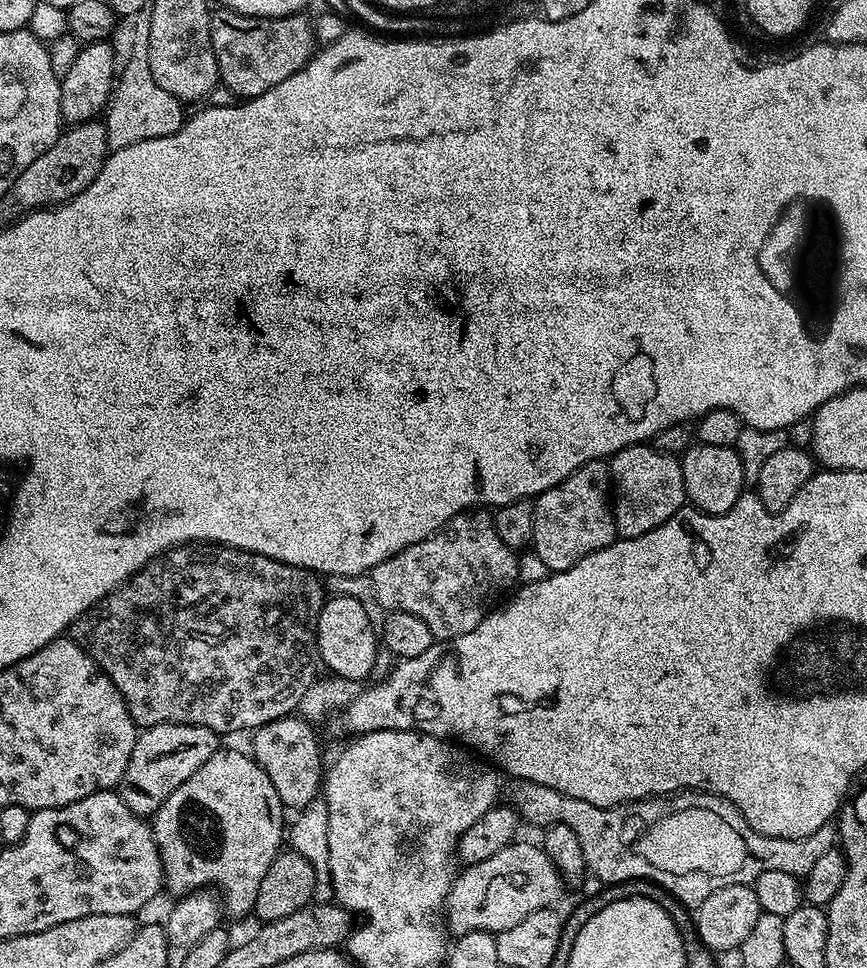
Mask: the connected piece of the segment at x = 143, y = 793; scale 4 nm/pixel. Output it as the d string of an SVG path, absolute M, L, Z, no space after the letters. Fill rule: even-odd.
M159 724L153 728L145 728L137 735L134 750L130 754L130 762L122 774L118 791L122 802L134 814L145 818L155 817L156 812L221 747L221 737L206 726L193 724Z

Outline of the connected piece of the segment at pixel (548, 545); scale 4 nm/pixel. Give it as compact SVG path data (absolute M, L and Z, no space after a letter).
M595 460L570 474L558 486L540 493L532 505L534 534L531 551L546 562L549 573L570 570L591 552L610 546L617 539L614 508L610 503L610 468L605 461Z

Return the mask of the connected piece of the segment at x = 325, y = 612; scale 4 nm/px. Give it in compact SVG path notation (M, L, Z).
M343 594L329 595L325 599L316 623L316 650L323 667L325 664L331 675L357 682L367 681L367 676L377 671L376 644L378 648L378 629L371 624L362 602Z

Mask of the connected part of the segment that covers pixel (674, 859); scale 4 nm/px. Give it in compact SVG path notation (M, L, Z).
M520 782L515 785L516 793L513 794L511 803L520 814L521 821L532 824L544 824L543 826L551 826L554 824L565 824L570 826L570 830L574 830L574 834L578 834L578 842L582 842L584 847L584 863L587 871L592 872L598 879L604 880L605 885L623 884L625 880L651 880L654 884L659 884L666 891L679 900L685 908L695 910L702 902L706 902L706 898L710 898L710 894L714 894L714 890L730 886L734 882L732 876L732 864L736 864L740 860L740 840L739 836L753 835L752 827L746 822L746 818L739 810L728 800L721 800L712 792L686 792L675 793L671 798L649 798L647 800L638 800L627 804L616 804L613 808L603 808L602 806L594 806L590 802L582 802L582 798L570 798L566 794L558 794L558 790L550 790L541 784L531 782Z

